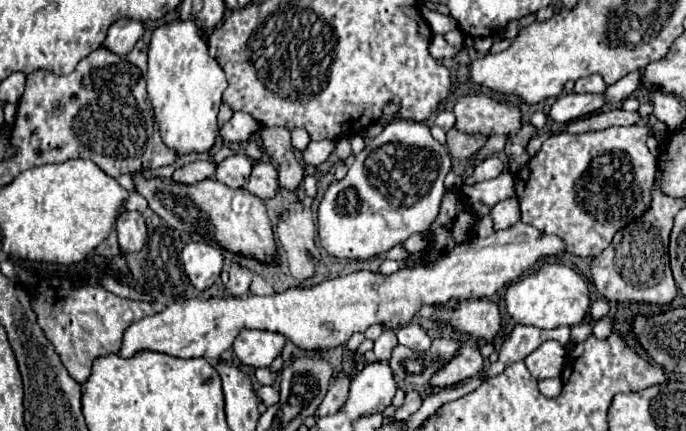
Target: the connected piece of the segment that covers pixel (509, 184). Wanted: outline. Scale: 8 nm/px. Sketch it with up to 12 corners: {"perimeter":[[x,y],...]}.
{"perimeter":[[503,172],[493,180],[463,184],[471,204],[489,208],[515,196],[513,176]]}

